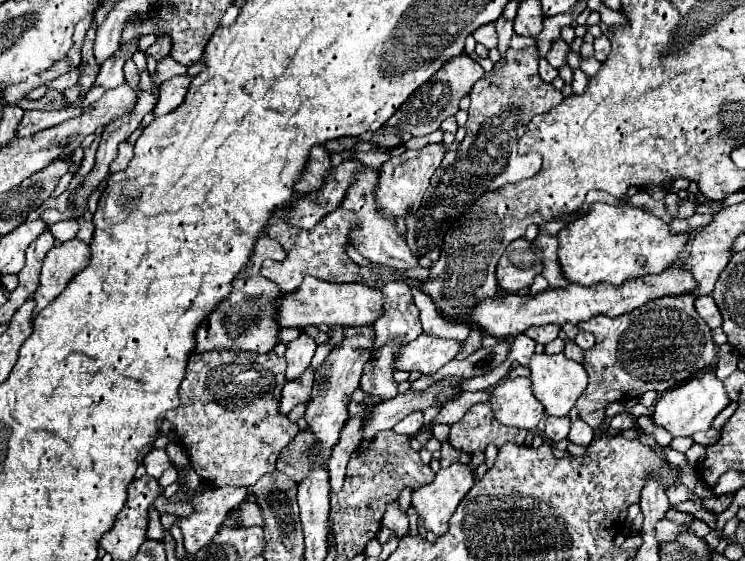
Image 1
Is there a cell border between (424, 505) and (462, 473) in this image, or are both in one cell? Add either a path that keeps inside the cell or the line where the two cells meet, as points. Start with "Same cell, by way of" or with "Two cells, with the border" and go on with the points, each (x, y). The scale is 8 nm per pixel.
Same cell, by way of (445, 492)

